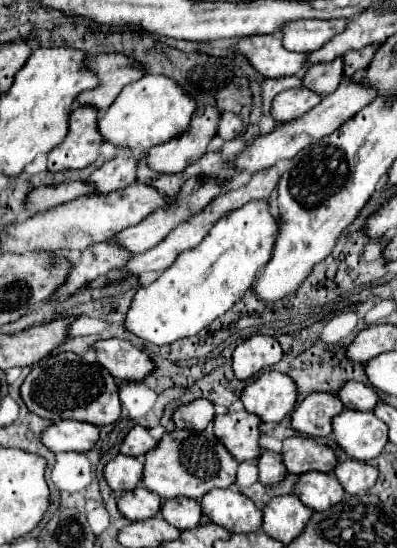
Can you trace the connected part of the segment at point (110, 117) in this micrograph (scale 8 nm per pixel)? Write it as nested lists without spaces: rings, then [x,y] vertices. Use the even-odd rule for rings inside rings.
[[[145,75],[143,79],[127,85],[115,103],[101,113],[99,131],[105,143],[125,149],[151,149],[159,143],[167,143],[175,135],[187,131],[191,115],[195,111],[195,101],[181,91],[181,87],[163,75]]]

